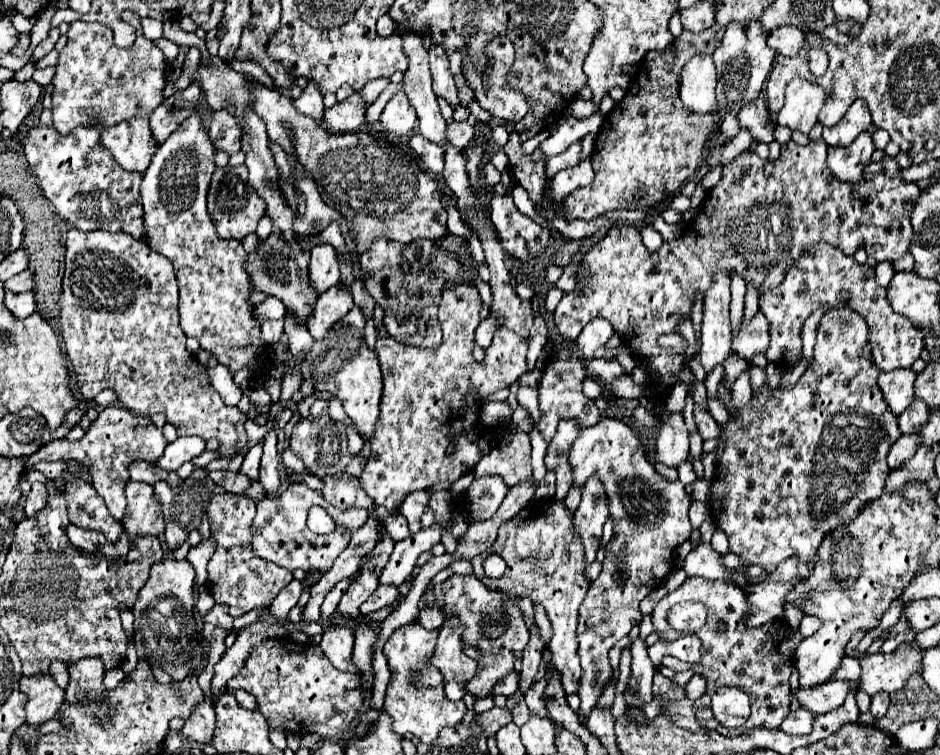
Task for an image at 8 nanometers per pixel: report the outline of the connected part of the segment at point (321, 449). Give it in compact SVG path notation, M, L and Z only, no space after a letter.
M326 413L320 417L304 417L296 423L292 437L290 437L290 447L292 451L304 461L306 471L312 475L332 475L332 473L340 473L346 469L346 465L350 463L352 455L348 453L348 445L346 445L346 433L344 433L344 423L340 421L332 421Z

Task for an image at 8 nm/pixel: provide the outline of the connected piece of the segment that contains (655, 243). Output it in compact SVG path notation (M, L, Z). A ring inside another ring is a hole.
M648 225L648 227L640 229L640 233L642 233L644 245L646 245L646 249L648 249L648 251L656 251L656 249L662 245L662 235L660 235L652 225Z

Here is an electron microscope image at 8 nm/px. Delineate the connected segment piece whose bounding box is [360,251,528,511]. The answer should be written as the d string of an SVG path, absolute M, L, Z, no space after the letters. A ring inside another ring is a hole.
M446 251L438 253L432 261L434 269L442 269L448 279L454 281L444 289L440 301L440 325L444 341L438 349L416 349L398 343L394 337L378 337L376 355L382 367L384 391L380 401L378 429L374 431L372 453L360 475L362 489L374 499L376 505L394 511L402 499L418 489L436 485L438 481L454 483L466 471L474 469L480 461L480 449L476 441L468 441L468 433L480 427L478 405L480 399L466 401L464 395L472 391L472 397L484 397L510 387L510 379L518 379L528 371L526 351L528 343L508 331L494 333L490 349L486 349L484 363L476 363L472 357L474 331L480 323L480 295L474 285L464 285L460 279L460 265ZM454 443L454 453L448 455L446 447Z

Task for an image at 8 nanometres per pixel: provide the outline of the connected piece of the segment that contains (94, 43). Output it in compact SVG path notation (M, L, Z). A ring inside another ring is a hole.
M122 13L122 19L136 29L136 41L130 49L120 49L112 41L112 29L100 23L74 21L68 29L68 43L60 51L54 75L52 115L58 133L70 133L82 125L110 127L132 117L150 117L164 101L162 91L166 57L142 35L140 17Z

